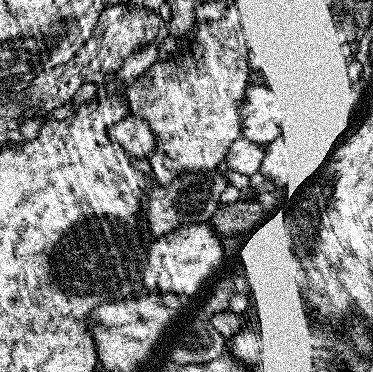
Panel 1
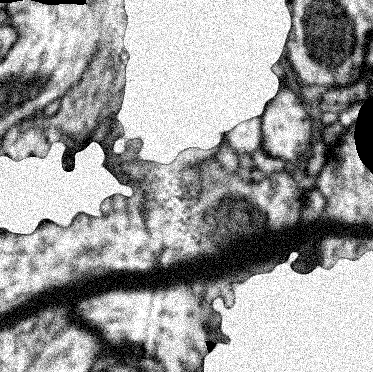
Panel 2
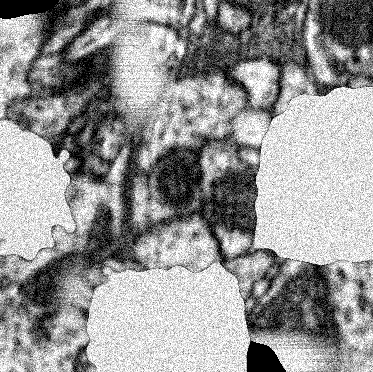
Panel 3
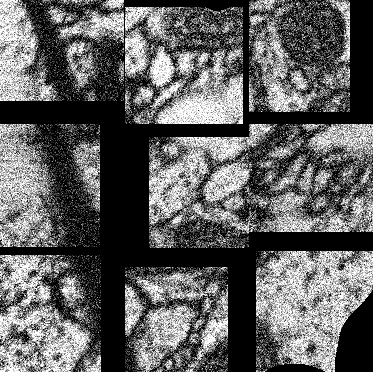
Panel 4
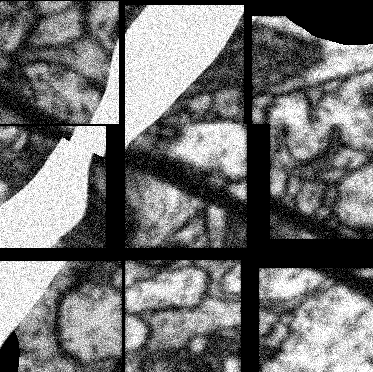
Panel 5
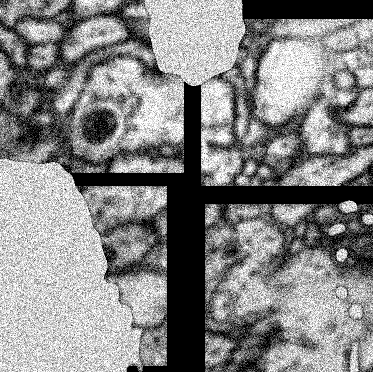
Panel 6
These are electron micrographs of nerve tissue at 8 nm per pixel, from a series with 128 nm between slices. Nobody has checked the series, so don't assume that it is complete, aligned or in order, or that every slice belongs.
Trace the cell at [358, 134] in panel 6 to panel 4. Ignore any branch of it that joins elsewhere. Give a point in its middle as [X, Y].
[340, 102]

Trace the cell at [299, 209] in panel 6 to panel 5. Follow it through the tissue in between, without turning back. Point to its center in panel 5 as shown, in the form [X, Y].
[365, 200]

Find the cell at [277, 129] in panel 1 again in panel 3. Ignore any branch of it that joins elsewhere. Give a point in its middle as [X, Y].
[261, 76]

